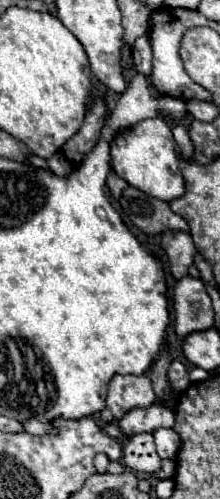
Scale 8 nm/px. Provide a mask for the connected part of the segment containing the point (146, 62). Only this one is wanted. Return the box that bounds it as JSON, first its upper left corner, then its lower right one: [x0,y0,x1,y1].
[132,36,152,74]

